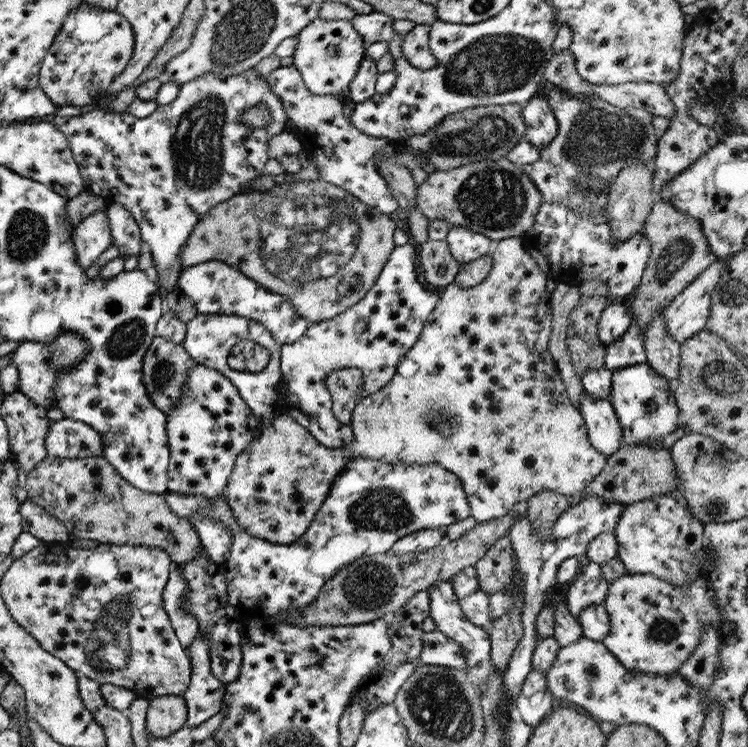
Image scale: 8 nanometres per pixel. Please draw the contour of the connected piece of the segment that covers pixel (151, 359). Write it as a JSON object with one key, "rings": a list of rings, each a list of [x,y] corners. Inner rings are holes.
{"rings":[[[156,336],[146,351],[142,368],[142,383],[146,387],[146,394],[154,406],[163,413],[170,407],[177,406],[180,399],[180,391],[186,383],[188,371],[196,367],[196,362],[187,353],[181,344],[170,342],[168,339]]]}

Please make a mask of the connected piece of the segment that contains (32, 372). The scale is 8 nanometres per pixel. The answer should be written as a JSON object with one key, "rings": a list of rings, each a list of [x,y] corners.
{"rings":[[[64,331],[57,334],[56,338],[48,344],[40,341],[24,341],[10,353],[10,365],[18,369],[20,373],[19,392],[28,396],[34,403],[43,406],[47,411],[56,406],[56,378],[64,373],[68,373],[72,367],[84,362],[84,357],[88,355],[88,345],[81,334]]]}

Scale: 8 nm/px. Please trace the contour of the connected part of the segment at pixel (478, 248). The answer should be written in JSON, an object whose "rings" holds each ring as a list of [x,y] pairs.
{"rings":[[[451,226],[445,241],[460,265],[478,260],[490,250],[490,238],[467,228]]]}

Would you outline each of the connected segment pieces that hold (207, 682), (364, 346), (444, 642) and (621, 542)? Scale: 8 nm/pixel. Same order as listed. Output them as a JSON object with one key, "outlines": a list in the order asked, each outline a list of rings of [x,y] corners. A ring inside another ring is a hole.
{"outlines":[[[[198,633],[186,647],[192,665],[191,681],[182,695],[188,709],[186,727],[200,726],[215,716],[223,704],[225,683],[212,674],[208,643],[208,637]]],[[[409,243],[394,246],[376,284],[362,300],[334,318],[311,323],[296,342],[281,347],[280,369],[287,396],[280,411],[327,448],[344,448],[355,438],[352,427],[334,417],[332,395],[325,388],[326,377],[342,368],[358,368],[364,373],[362,399],[384,389],[396,375],[400,359],[418,342],[427,318],[439,302],[438,294],[418,281],[417,261],[418,253]]],[[[438,630],[424,632],[421,638],[424,645],[421,661],[424,665],[448,666],[468,671],[466,657],[458,642],[454,642]]],[[[668,494],[656,496],[652,500],[627,504],[623,507],[622,514],[613,530],[618,543],[617,557],[624,563],[628,573],[655,574],[676,587],[687,587],[706,576],[707,573],[699,568],[698,563],[698,555],[703,551],[706,543],[704,526],[697,518],[694,518],[681,501]]]]}

